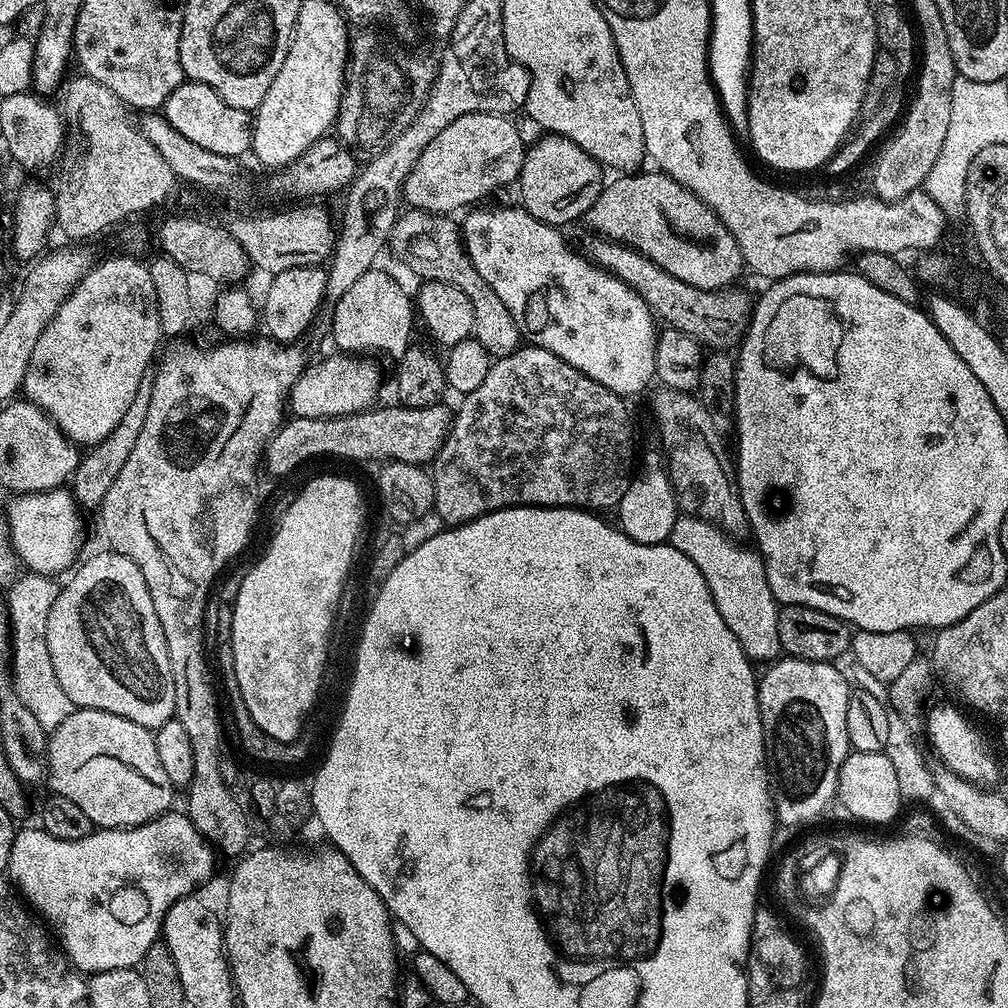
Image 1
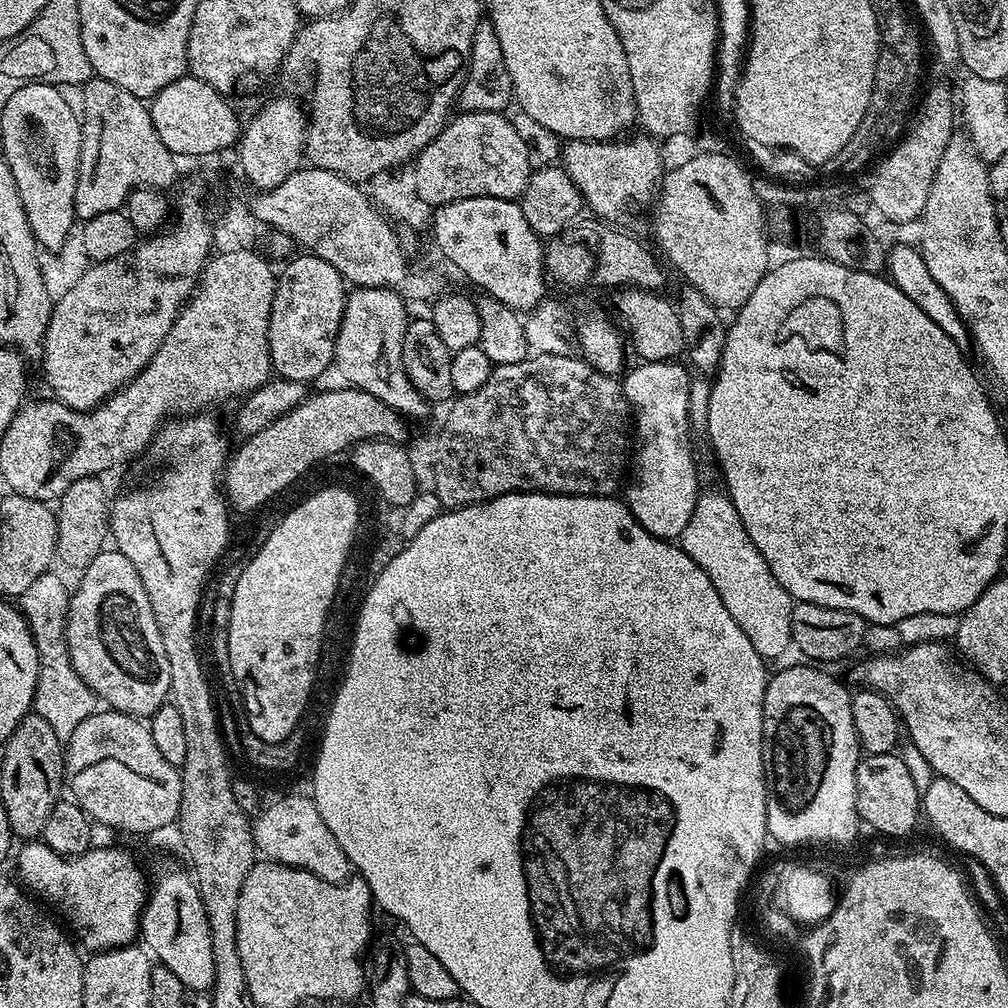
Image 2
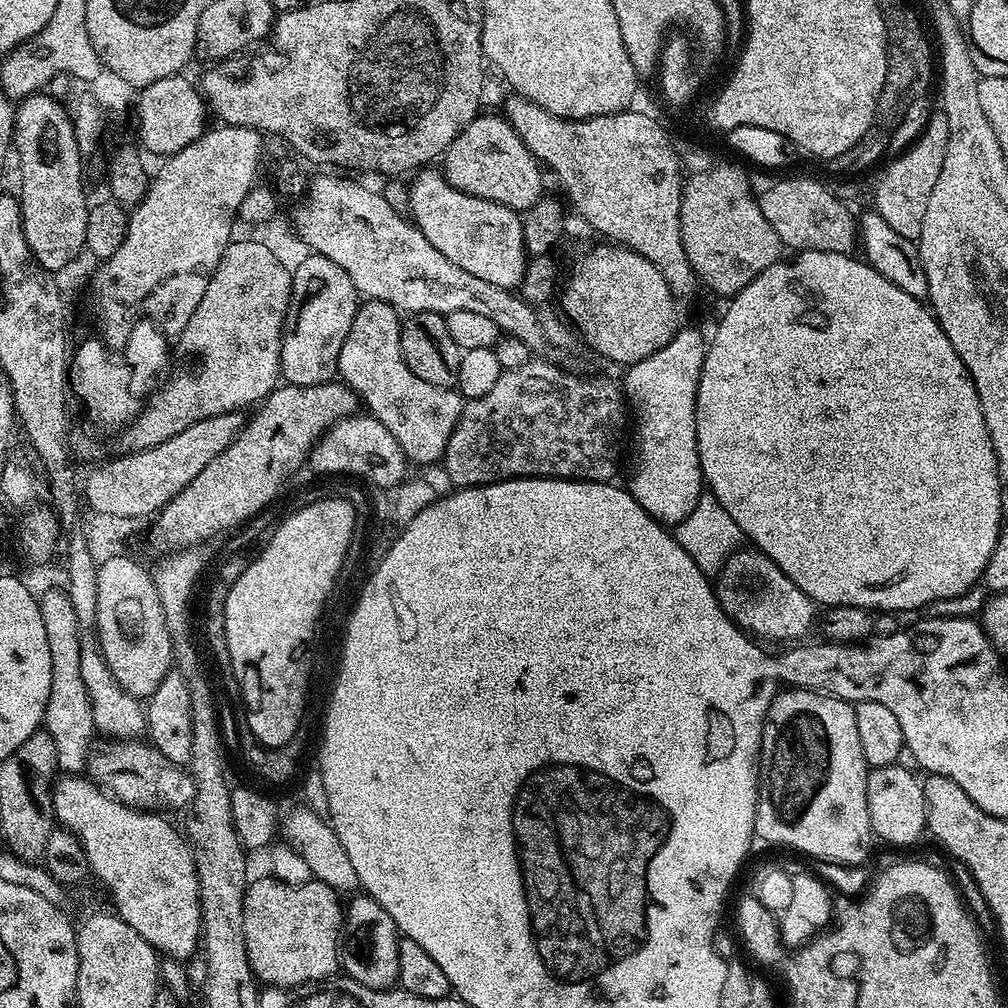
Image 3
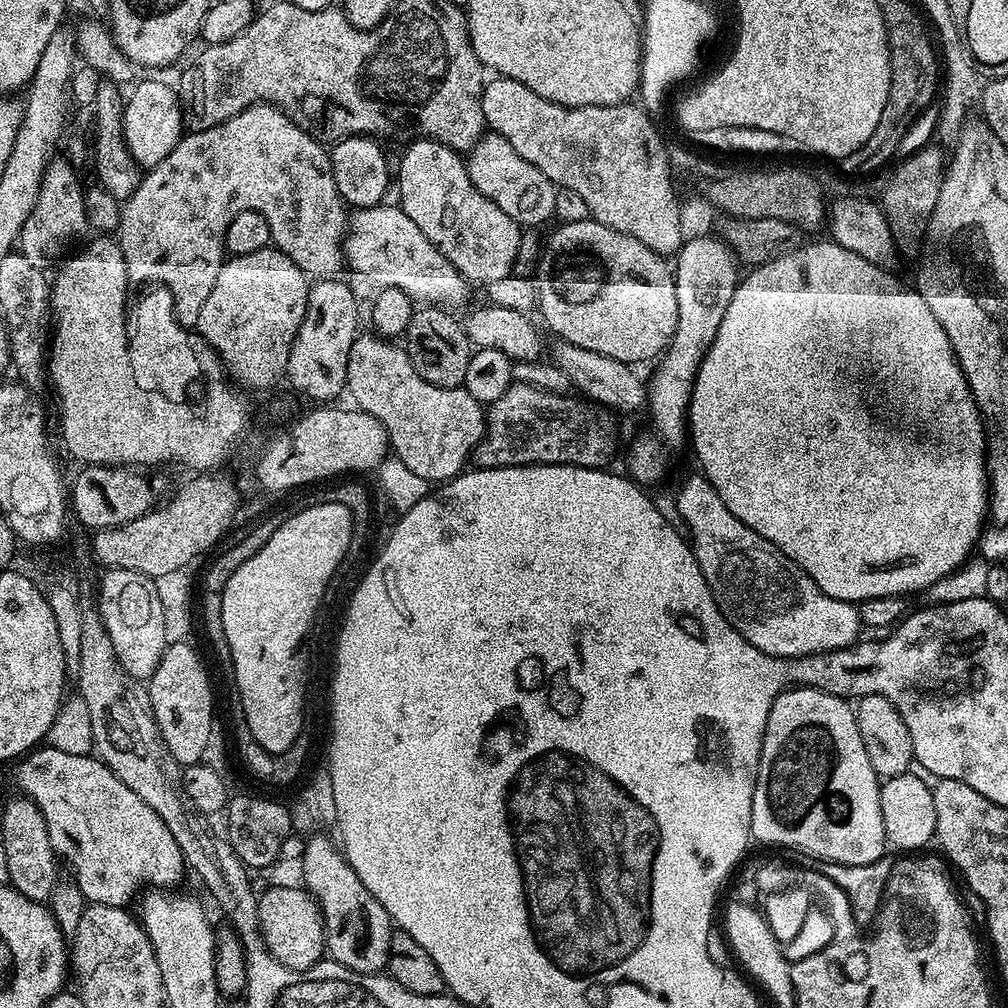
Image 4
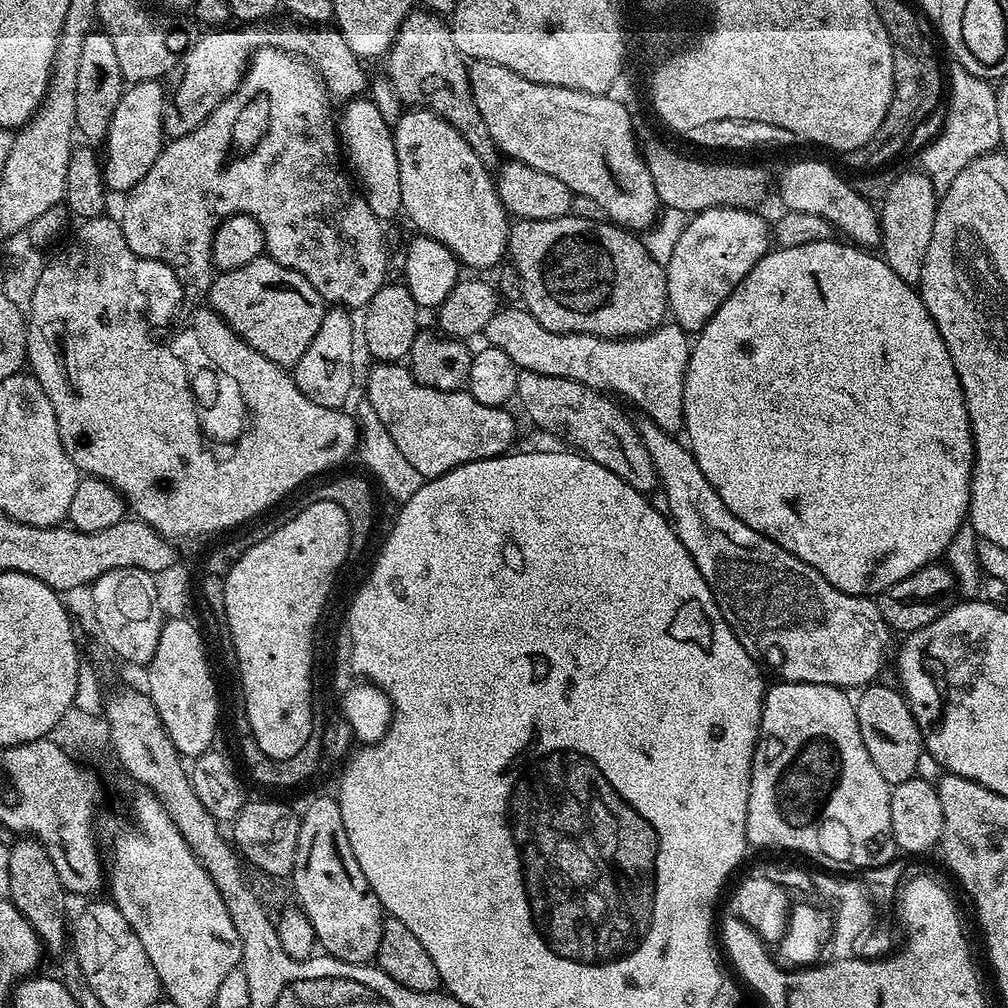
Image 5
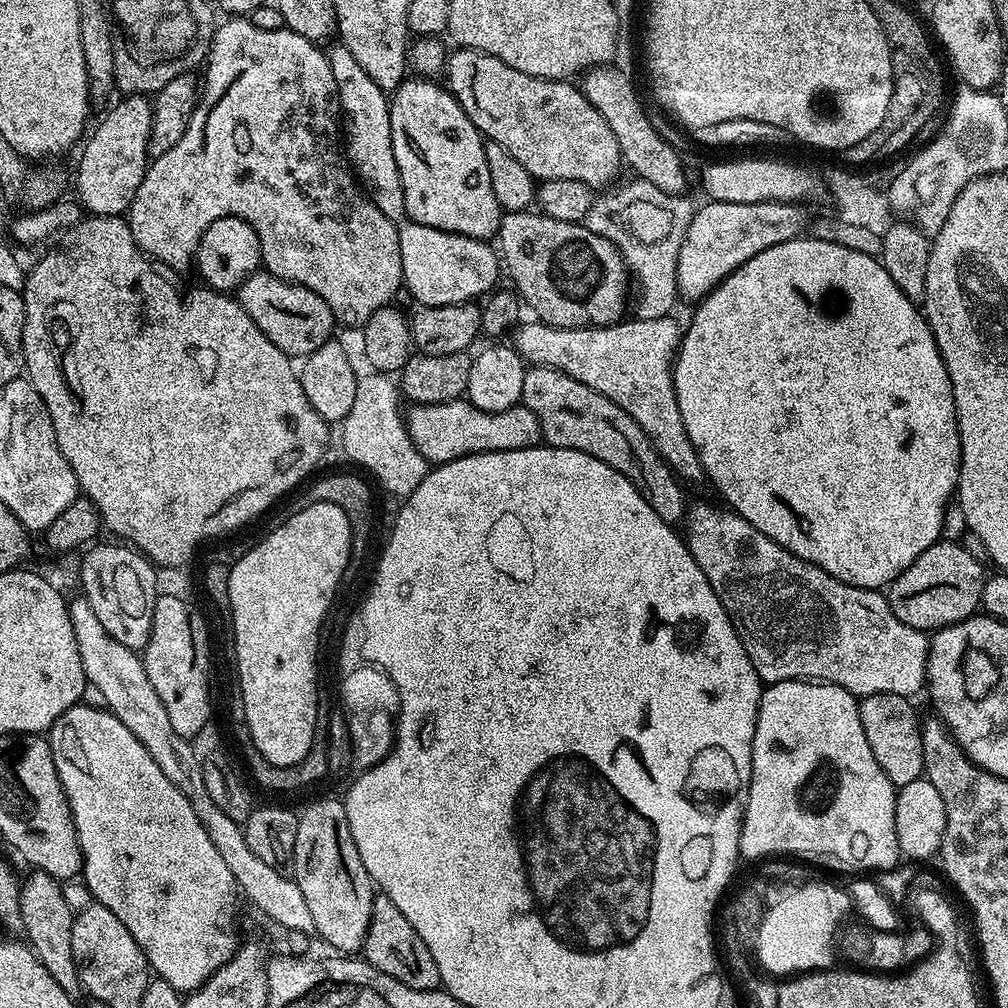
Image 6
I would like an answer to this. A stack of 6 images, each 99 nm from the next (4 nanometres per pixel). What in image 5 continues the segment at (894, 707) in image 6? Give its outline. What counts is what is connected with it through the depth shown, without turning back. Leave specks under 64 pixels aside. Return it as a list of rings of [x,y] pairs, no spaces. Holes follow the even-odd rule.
[[[873,682],[861,689],[855,697],[856,717],[858,718],[858,730],[862,734],[862,742],[866,742],[866,754],[874,758],[874,766],[878,766],[878,774],[886,778],[888,785],[901,784],[913,779],[920,768],[920,756],[925,755],[924,740],[920,737],[920,727],[910,710],[907,700],[899,687]]]

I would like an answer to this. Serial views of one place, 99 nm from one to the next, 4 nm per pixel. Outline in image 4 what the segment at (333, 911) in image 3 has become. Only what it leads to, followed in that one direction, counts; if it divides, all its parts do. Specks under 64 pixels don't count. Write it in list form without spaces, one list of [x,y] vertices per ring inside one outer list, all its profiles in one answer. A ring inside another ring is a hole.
[[[303,887],[268,888],[258,896],[258,922],[264,947],[282,966],[290,970],[306,970],[317,964],[326,952],[324,943],[324,916],[316,904],[316,897],[310,895]]]

